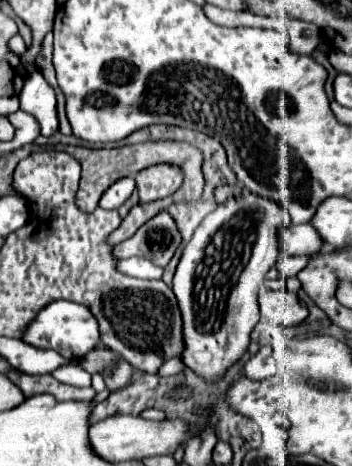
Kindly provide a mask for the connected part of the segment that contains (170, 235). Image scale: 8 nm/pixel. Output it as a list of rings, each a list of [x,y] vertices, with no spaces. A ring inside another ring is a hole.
[[[160,212],[158,216],[148,220],[132,238],[120,242],[114,248],[114,254],[116,258],[142,256],[142,258],[152,260],[156,266],[164,268],[172,260],[180,242],[182,238],[180,238],[176,222],[172,220],[168,212]]]

